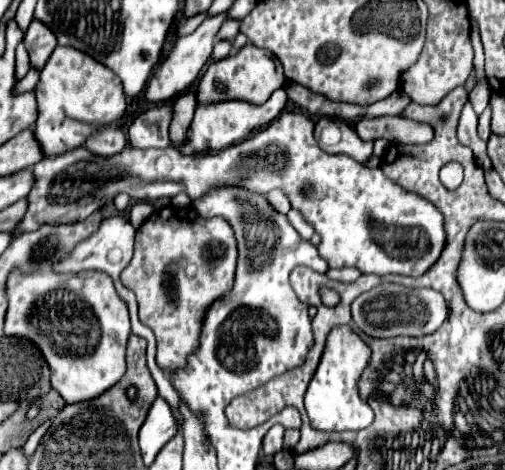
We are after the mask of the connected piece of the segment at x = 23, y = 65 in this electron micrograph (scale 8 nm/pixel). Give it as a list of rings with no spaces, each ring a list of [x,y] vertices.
[[[21,42],[21,44],[17,46],[17,78],[23,78],[29,68],[31,68],[31,64],[29,64],[27,48],[23,48],[23,42]]]

